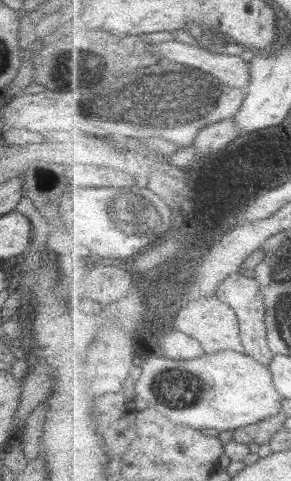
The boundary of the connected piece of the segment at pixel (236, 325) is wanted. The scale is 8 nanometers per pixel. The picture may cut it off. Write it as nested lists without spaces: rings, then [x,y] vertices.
[[[212,296],[212,298],[202,298],[198,302],[192,302],[188,304],[180,316],[176,318],[176,328],[198,338],[202,344],[204,344],[204,350],[208,354],[216,354],[220,350],[232,350],[236,352],[242,352],[246,354],[246,346],[242,342],[243,338],[241,334],[241,321],[234,308],[230,307],[230,304],[222,302],[218,296]]]

